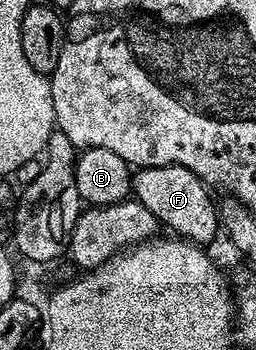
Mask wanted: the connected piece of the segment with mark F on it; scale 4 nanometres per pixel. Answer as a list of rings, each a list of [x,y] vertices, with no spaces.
[[[159,165],[158,167],[139,167],[131,175],[131,191],[135,198],[143,204],[150,213],[155,213],[158,224],[162,228],[170,227],[172,234],[178,239],[184,239],[198,245],[209,245],[209,242],[219,235],[219,207],[211,196],[210,188],[191,169],[183,169],[183,165]]]

